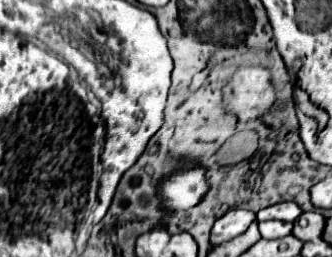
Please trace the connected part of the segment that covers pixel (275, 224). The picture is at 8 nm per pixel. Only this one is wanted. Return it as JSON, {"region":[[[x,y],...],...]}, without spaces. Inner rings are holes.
{"region":[[[269,220],[269,222],[259,222],[259,232],[263,238],[273,240],[273,238],[283,238],[291,234],[293,224],[291,222],[283,222],[283,220]]]}

